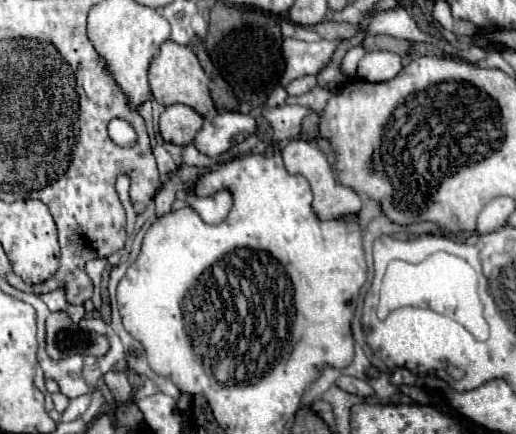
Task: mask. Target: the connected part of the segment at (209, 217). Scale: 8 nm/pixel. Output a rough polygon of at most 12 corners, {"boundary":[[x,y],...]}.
{"boundary":[[231,191],[183,199],[205,223],[221,223],[233,205]]}

